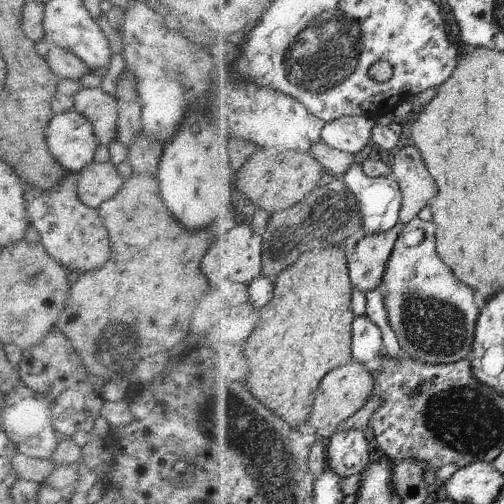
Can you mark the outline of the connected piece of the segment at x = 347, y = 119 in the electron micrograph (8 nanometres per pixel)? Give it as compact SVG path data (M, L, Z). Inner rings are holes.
M366 115L345 116L328 123L323 138L337 149L358 155L372 143L376 119Z

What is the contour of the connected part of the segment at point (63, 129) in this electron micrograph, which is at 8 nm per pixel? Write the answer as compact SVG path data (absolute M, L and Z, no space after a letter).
M68 111L55 115L45 130L45 143L50 156L54 157L67 172L80 174L81 170L94 160L94 153L98 148L93 124L76 111Z

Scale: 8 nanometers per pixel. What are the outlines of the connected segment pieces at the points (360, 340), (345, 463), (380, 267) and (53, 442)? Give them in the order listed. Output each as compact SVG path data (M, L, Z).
M358 315L353 324L355 360L372 366L384 354L384 338L380 326L370 316Z
M363 430L336 433L326 446L327 465L344 478L362 475L370 462L374 443L369 442Z
M400 221L389 231L376 234L361 234L351 257L351 277L354 288L370 292L383 284L383 280L399 238L407 225Z
M19 380L15 389L5 397L1 427L6 436L15 444L18 452L35 459L46 459L56 466L53 456L61 437L53 427L51 418L50 405L46 399Z

